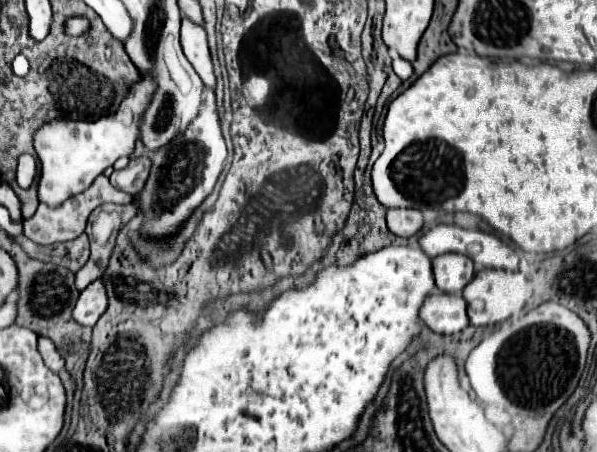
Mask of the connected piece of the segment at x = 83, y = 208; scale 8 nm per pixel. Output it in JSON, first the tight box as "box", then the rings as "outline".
{"box":[23,175,133,245],"outline":[[[99,175],[93,185],[83,191],[81,195],[75,195],[73,199],[67,199],[61,207],[51,209],[45,207],[43,203],[39,205],[39,209],[35,211],[35,215],[31,219],[23,221],[23,233],[25,237],[29,237],[31,241],[39,243],[39,245],[53,245],[53,243],[61,243],[61,241],[71,241],[75,237],[79,237],[85,231],[85,223],[87,217],[91,214],[94,208],[98,207],[101,203],[116,203],[116,204],[129,204],[132,202],[133,197],[127,193],[114,188],[108,177]]]}

